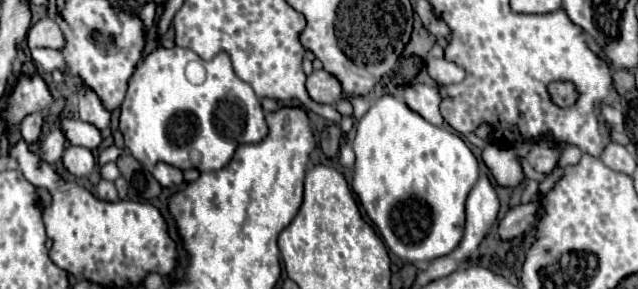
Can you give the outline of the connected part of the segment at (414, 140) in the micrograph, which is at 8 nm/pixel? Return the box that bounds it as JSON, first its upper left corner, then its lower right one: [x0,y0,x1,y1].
[351,95,479,263]

